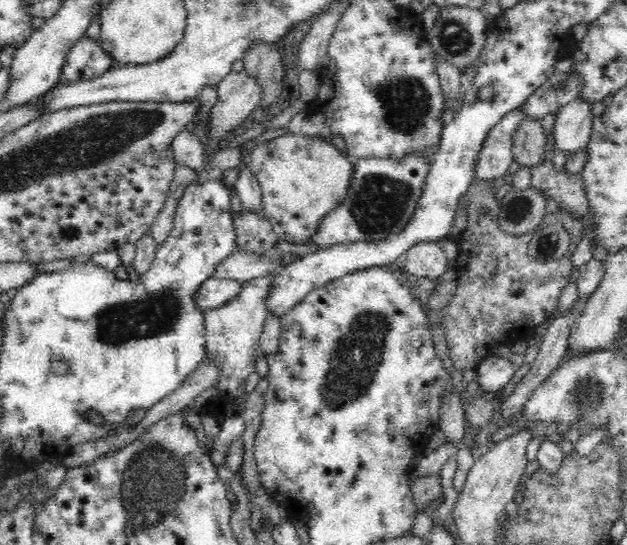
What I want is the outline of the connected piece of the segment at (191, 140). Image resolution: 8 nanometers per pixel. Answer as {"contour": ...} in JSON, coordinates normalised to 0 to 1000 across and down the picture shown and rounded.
{"contour":[[[297,237],[284,244],[273,262],[281,299],[297,303],[311,310],[313,317],[321,317],[332,295],[327,281],[333,281],[330,268],[324,268],[324,259],[317,251],[317,244],[308,244]]]}

